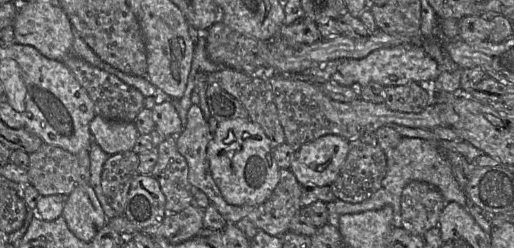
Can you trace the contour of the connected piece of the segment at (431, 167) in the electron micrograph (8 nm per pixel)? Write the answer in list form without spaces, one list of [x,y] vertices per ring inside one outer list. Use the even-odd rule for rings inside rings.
[[[402,137],[396,147],[385,150],[387,160],[386,175],[382,180],[380,188],[362,202],[350,203],[336,199],[326,203],[328,223],[338,228],[341,215],[378,210],[386,205],[390,205],[394,213],[394,226],[401,226],[401,195],[405,186],[412,181],[429,183],[441,192],[447,202],[456,202],[465,207],[467,203],[466,196],[454,176],[450,162],[444,155],[444,149],[455,150],[469,161],[473,161],[476,157],[486,154],[466,141],[430,141],[420,138]]]

